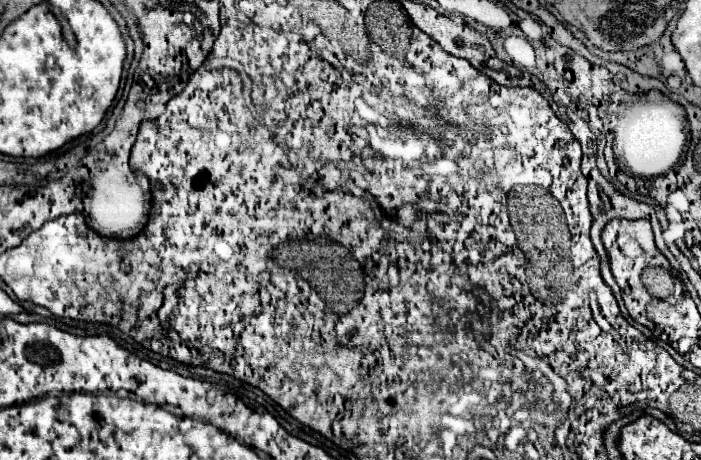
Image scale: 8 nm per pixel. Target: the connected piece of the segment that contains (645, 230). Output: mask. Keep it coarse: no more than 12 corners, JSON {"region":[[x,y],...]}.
{"region":[[612,220],[602,230],[626,304],[648,304],[642,268],[670,264],[648,220]]}

